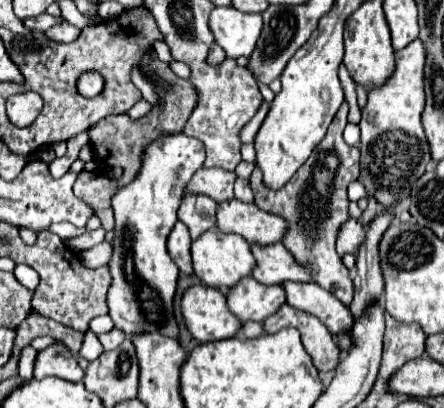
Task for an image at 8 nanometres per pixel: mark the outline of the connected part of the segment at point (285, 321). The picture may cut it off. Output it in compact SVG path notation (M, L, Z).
M284 304L276 314L266 318L264 322L264 330L268 334L290 326L302 334L302 344L320 372L332 372L338 366L340 348L336 346L336 340L328 332L328 328L316 316Z

